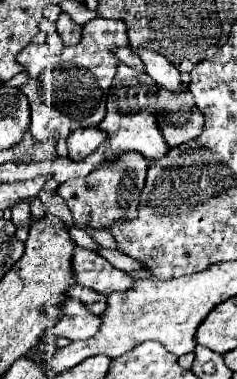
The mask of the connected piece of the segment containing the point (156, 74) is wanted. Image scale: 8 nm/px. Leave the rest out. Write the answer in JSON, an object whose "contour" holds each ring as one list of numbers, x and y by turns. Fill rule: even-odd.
{"contour":[[139,51,137,55,143,59,147,75,149,75,159,87,163,87,163,89,167,89,167,91,173,91,173,93,179,93,179,89,183,89,179,69,175,69,175,65,171,65,163,55,151,53,151,51]]}

